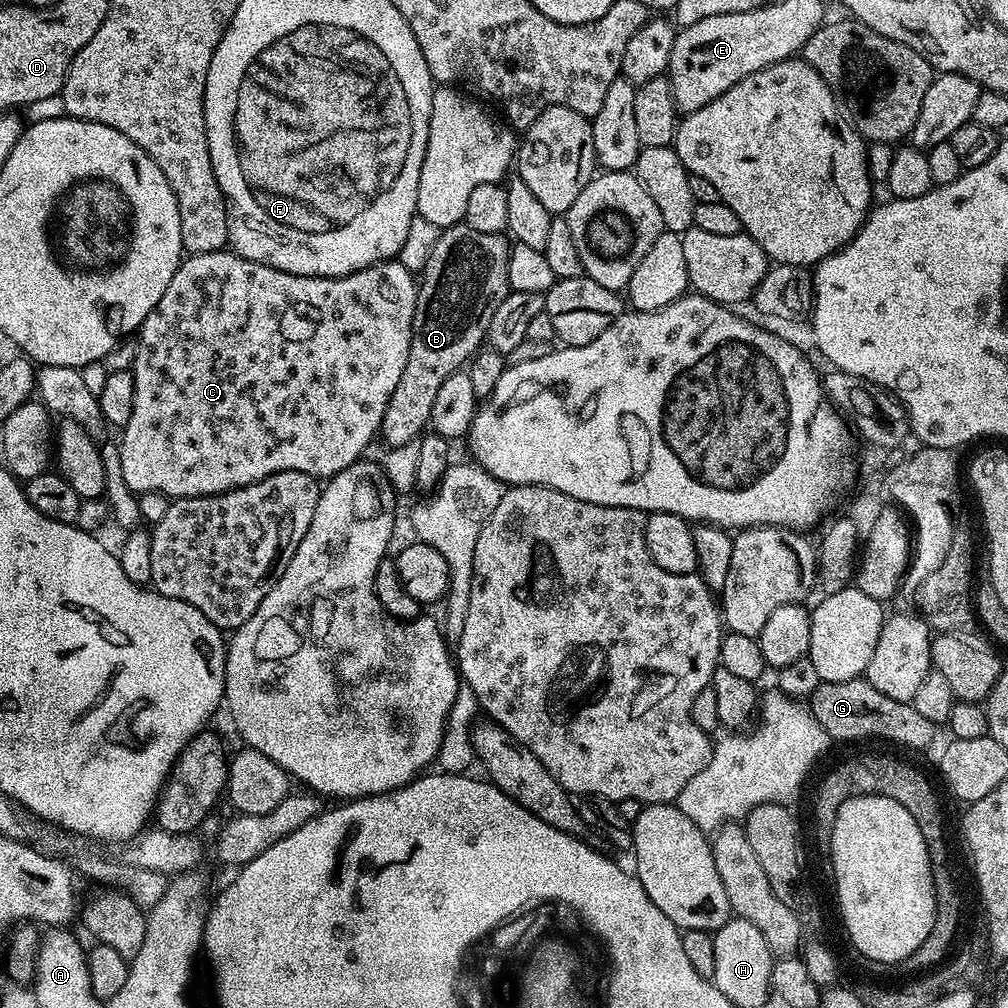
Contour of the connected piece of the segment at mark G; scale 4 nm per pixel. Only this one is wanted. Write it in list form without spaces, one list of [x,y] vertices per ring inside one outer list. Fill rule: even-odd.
[[[867,678],[829,684],[822,682],[810,697],[810,707],[814,718],[818,718],[833,741],[868,740],[877,736],[880,740],[893,740],[904,748],[924,748],[938,732],[937,725],[931,724],[923,714],[918,714],[911,702],[886,698],[886,694],[870,686]]]

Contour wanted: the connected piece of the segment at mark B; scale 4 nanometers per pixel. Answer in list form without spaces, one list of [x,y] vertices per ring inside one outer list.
[[[463,222],[441,231],[438,242],[430,254],[430,262],[426,262],[418,280],[410,358],[406,358],[406,370],[402,370],[402,379],[398,381],[398,386],[394,386],[394,394],[390,394],[386,414],[380,423],[379,435],[382,440],[384,436],[385,445],[410,444],[419,441],[420,437],[425,435],[434,410],[434,397],[438,394],[442,382],[446,382],[450,374],[461,371],[485,343],[494,313],[498,311],[498,306],[502,306],[510,291],[509,247],[510,240],[507,235],[484,234],[482,230],[474,230]]]

